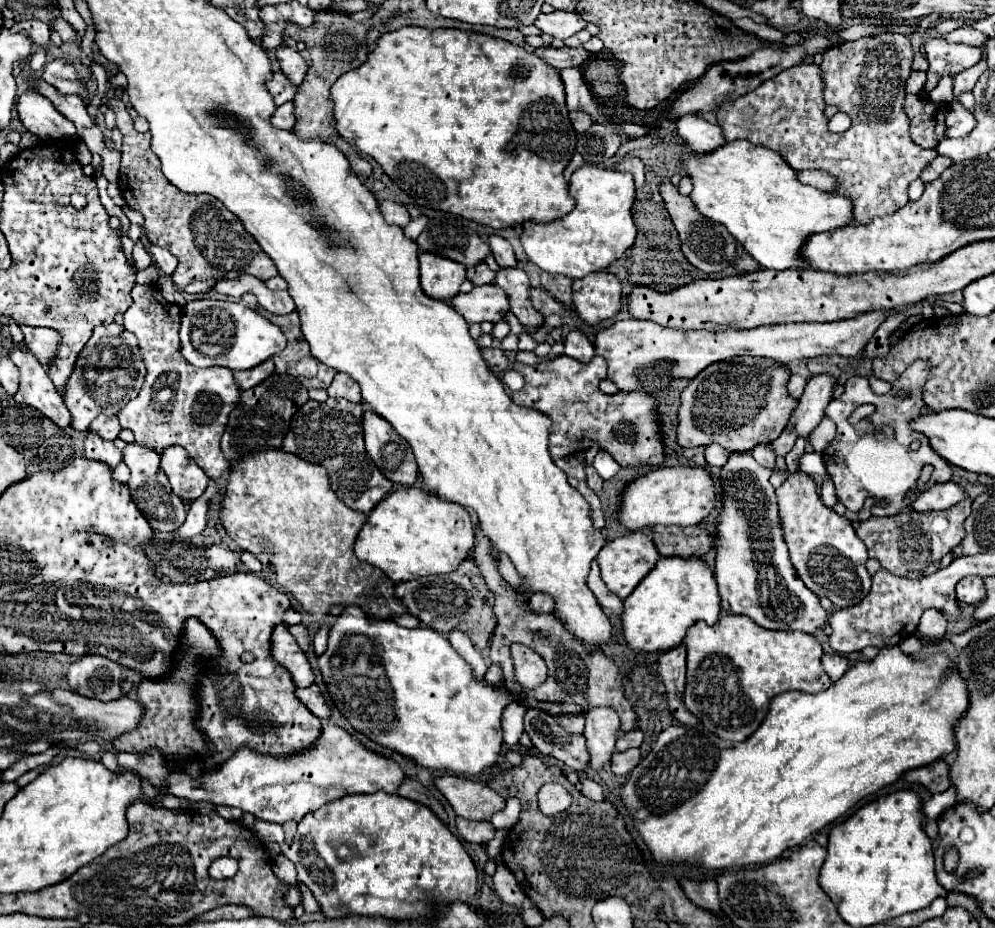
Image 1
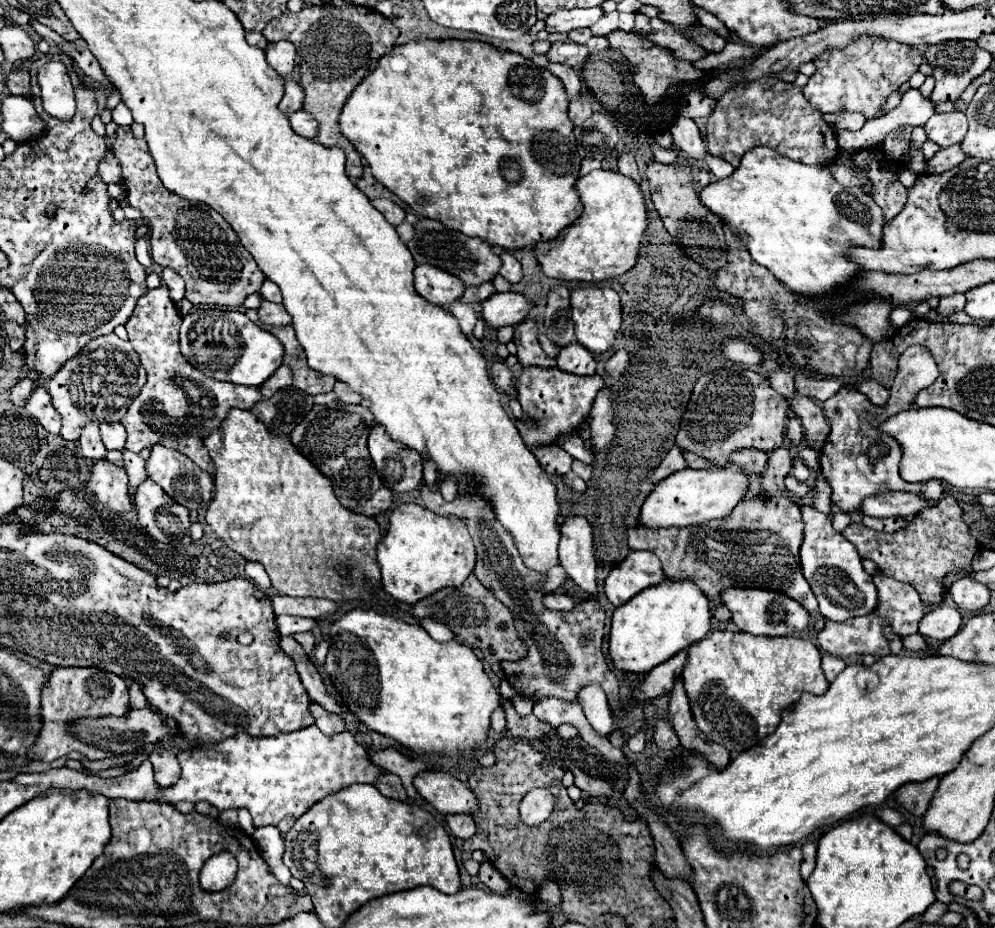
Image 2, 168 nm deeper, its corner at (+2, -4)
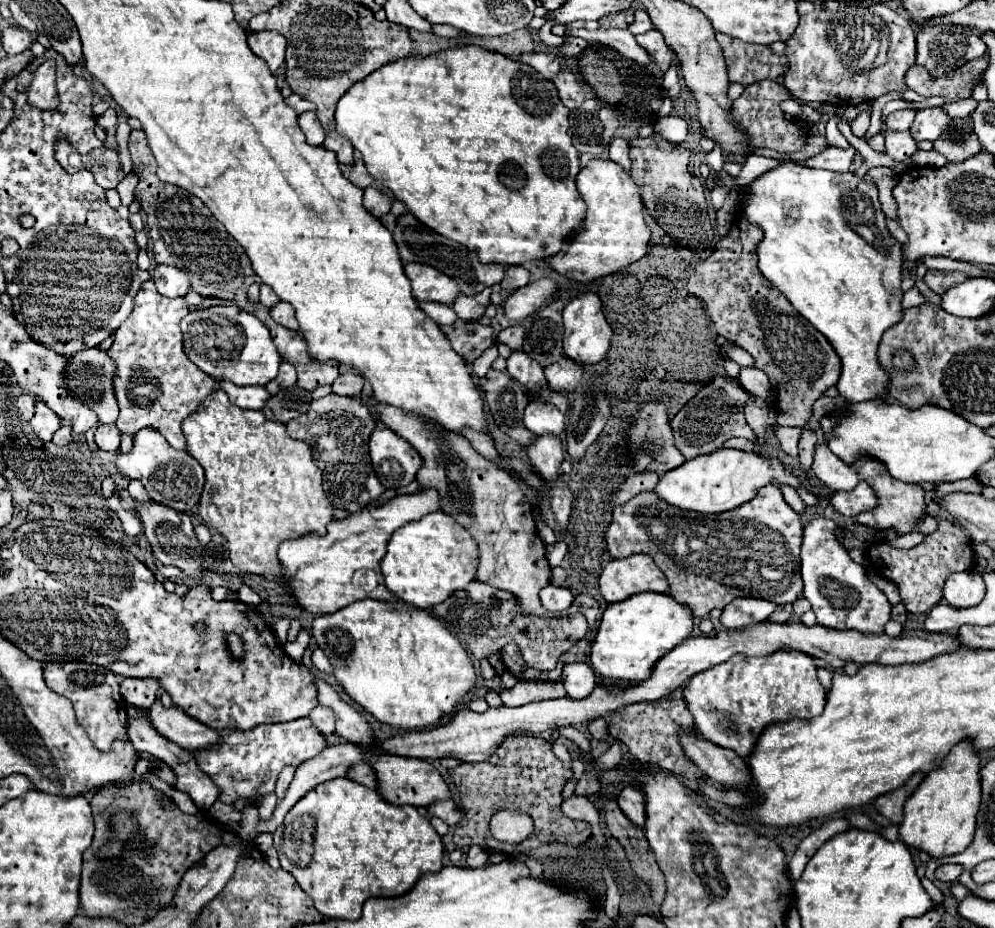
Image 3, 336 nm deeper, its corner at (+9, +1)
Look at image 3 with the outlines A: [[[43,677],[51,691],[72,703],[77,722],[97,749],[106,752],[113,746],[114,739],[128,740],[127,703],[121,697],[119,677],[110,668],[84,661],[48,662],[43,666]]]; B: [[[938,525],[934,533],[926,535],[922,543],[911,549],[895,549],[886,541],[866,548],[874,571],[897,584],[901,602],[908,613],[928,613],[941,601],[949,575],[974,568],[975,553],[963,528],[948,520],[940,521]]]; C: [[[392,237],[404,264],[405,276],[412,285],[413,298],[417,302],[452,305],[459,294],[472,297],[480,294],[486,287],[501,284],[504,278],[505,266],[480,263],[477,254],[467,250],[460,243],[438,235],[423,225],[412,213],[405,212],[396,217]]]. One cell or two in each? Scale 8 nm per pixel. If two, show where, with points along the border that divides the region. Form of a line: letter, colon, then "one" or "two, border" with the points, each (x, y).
A: one
B: one
C: two, border (404, 264), (416, 261), (434, 266), (453, 280), (460, 293)

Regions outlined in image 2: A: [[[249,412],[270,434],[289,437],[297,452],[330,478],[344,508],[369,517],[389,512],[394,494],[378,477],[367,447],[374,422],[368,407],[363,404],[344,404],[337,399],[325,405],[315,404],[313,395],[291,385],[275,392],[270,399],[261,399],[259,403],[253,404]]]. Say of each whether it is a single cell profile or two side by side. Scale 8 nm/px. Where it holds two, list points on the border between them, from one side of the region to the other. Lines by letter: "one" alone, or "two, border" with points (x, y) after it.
A: two, border (314, 402), (306, 416), (291, 430), (289, 436)

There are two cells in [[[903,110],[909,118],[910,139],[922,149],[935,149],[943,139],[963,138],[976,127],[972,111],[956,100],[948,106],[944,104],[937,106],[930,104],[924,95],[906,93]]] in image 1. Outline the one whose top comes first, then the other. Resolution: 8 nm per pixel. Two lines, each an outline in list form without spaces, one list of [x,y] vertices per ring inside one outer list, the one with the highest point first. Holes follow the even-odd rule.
[[[907,94],[903,110],[909,118],[910,139],[922,149],[937,148],[946,139],[946,114],[949,105],[933,105],[924,95]]]
[[[956,100],[949,104],[945,123],[946,139],[963,138],[963,136],[967,136],[976,127],[976,120],[972,111]]]

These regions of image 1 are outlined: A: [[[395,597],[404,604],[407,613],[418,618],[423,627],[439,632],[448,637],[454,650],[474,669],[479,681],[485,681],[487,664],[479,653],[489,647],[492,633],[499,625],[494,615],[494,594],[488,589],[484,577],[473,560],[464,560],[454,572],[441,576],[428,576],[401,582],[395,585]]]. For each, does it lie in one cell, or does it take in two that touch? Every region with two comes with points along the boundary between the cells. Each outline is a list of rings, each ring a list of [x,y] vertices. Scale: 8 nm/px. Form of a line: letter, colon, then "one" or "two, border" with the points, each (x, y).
A: two, border (448, 636), (447, 634), (452, 629), (459, 629), (479, 651)

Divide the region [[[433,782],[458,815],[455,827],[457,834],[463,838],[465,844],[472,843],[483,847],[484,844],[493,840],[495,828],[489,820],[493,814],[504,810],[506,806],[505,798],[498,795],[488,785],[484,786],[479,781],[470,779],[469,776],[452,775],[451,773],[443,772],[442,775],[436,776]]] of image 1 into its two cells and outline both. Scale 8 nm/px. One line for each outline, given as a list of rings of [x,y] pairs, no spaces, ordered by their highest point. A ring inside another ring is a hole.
[[[443,772],[433,782],[458,817],[466,820],[489,821],[493,814],[504,810],[506,806],[505,798],[469,776]]]
[[[458,817],[455,823],[457,834],[463,838],[465,844],[472,843],[483,847],[494,838],[495,828],[490,821],[466,820]]]

